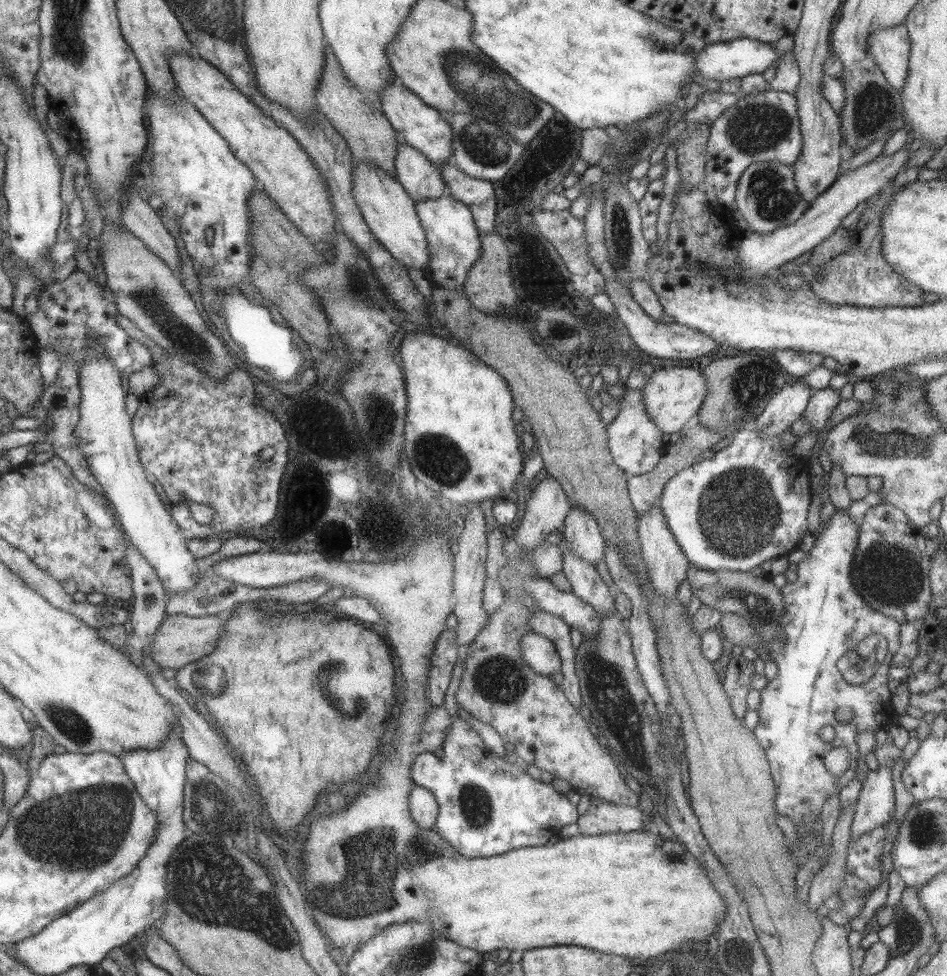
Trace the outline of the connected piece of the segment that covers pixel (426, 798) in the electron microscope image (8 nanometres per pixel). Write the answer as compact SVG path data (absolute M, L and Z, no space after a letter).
M413 786L409 793L409 816L417 824L419 830L433 828L438 814L438 804L427 790L421 786Z

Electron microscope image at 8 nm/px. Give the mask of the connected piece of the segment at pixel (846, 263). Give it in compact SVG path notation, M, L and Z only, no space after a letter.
M879 237L865 250L859 244L853 243L851 249L843 252L827 261L819 275L813 279L810 289L819 300L837 306L849 304L849 306L881 308L883 306L921 306L923 291L915 284L899 276L893 271L893 267L883 259Z

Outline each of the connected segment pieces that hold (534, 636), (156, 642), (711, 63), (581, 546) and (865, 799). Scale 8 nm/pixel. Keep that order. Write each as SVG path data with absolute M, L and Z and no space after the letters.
M532 630L525 633L519 642L519 651L535 673L551 676L553 673L560 672L559 655L555 651L553 642L542 635Z
M169 614L162 618L159 628L153 634L153 642L147 650L147 655L161 668L177 670L189 662L199 660L215 650L217 640L221 636L223 621L216 615L185 616L183 614Z
M750 38L731 39L729 41L707 43L707 46L695 56L695 70L704 79L715 81L732 80L733 78L743 79L749 74L761 74L767 66L777 64L780 56L775 53L772 43L753 40Z
M570 508L561 526L561 534L567 538L571 552L585 560L587 565L595 567L603 560L604 538L601 536L599 526L583 508Z
M879 765L875 771L868 771L853 805L849 838L887 823L892 818L894 802L891 767Z

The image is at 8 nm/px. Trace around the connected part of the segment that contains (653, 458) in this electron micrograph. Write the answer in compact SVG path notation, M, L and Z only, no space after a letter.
M626 390L623 403L613 421L606 426L608 450L612 462L625 474L640 475L650 472L666 452L663 435L645 413L641 392Z

